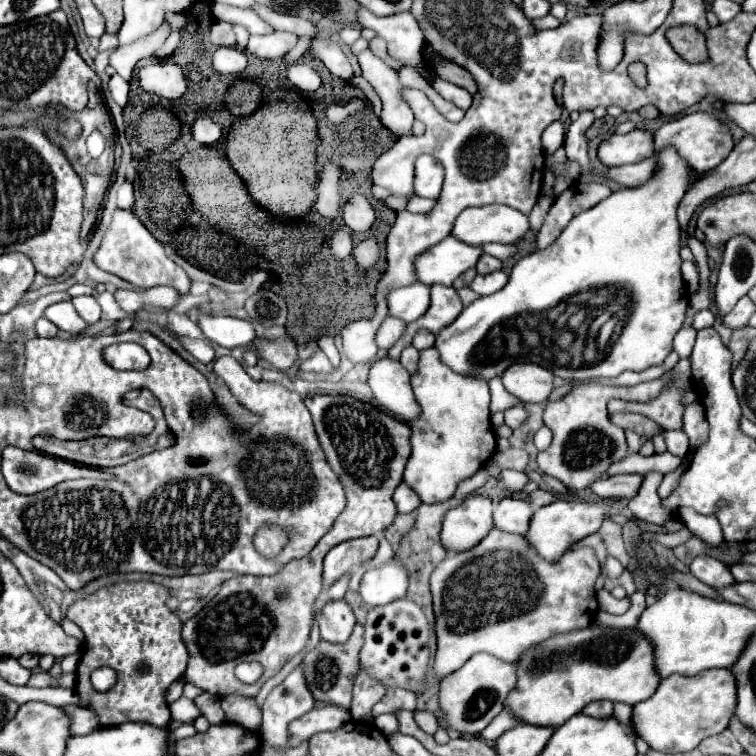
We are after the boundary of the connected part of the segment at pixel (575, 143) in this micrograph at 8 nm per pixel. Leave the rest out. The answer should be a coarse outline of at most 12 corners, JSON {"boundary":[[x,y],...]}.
{"boundary":[[582,111],[564,139],[566,157],[580,165],[580,175],[594,173],[584,131],[594,123]]}

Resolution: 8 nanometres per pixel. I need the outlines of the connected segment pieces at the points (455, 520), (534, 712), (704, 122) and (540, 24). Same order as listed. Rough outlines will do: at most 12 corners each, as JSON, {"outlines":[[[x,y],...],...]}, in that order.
{"outlines":[[[472,495],[440,533],[448,553],[478,545],[494,527],[492,501]],[[636,629],[554,635],[518,661],[506,707],[560,727],[660,683]],[[698,111],[654,133],[654,151],[676,147],[694,171],[718,167],[734,137]],[[552,15],[532,21],[534,29],[554,29],[560,21]]]}

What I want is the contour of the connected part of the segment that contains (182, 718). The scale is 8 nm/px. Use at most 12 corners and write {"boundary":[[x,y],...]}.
{"boundary":[[180,697],[170,713],[180,723],[194,723],[202,715],[196,703]]}

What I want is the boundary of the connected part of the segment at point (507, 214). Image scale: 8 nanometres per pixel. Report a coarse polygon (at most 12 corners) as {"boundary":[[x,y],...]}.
{"boundary":[[508,205],[468,207],[452,235],[468,245],[518,243],[528,217]]}

